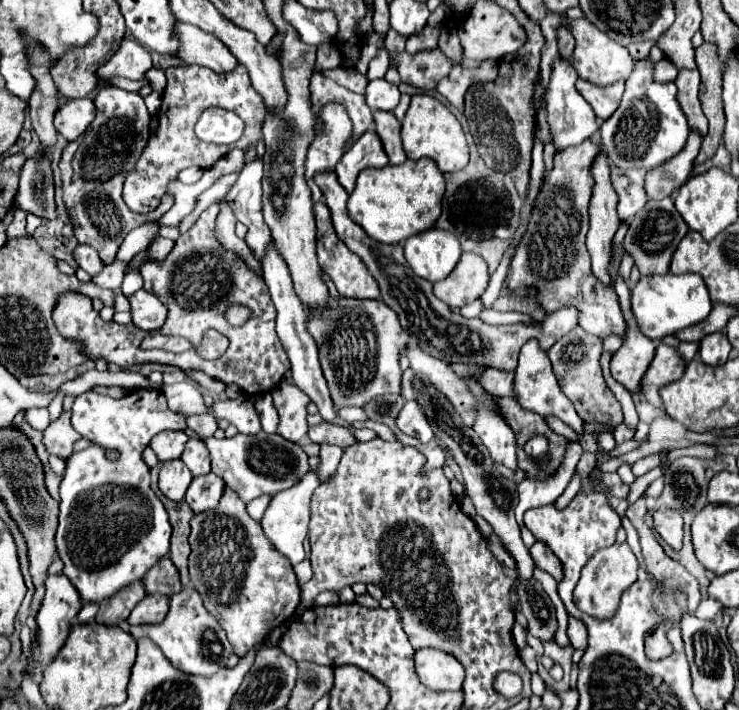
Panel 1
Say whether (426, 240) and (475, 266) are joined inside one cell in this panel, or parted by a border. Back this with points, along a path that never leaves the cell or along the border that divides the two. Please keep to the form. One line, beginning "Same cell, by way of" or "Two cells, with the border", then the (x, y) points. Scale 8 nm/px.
Two cells, with the border (432, 284), (441, 282), (452, 274), (453, 269), (461, 258), (462, 251)

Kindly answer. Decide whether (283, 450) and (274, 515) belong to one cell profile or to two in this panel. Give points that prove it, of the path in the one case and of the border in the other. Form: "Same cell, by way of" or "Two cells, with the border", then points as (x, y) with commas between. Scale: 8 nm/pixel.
Two cells, with the border (272, 498), (275, 495), (281, 493), (281, 491), (287, 491), (287, 489), (294, 487), (294, 484), (297, 484), (299, 480)

